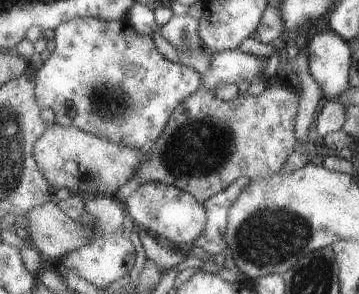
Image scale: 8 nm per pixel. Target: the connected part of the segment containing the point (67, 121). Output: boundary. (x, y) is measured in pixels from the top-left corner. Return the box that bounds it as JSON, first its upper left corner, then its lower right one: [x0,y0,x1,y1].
[35,17,202,151]

